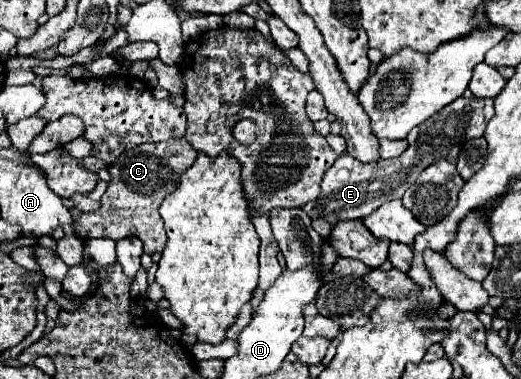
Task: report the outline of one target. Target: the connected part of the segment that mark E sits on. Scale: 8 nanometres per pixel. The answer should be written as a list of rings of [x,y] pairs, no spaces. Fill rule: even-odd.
[[[461,97],[449,103],[447,107],[443,107],[441,111],[437,111],[437,115],[413,127],[413,131],[409,131],[407,135],[409,147],[397,159],[379,159],[377,163],[361,163],[359,159],[353,159],[347,153],[343,153],[333,163],[333,167],[325,171],[319,199],[307,203],[303,211],[307,211],[307,215],[311,215],[313,219],[321,217],[329,221],[331,225],[341,219],[365,219],[367,215],[371,215],[371,211],[379,209],[385,201],[401,199],[403,193],[415,183],[417,175],[421,175],[421,171],[431,163],[435,161],[453,163],[465,141],[483,137],[483,131],[491,121],[491,117],[493,117],[493,99]]]

